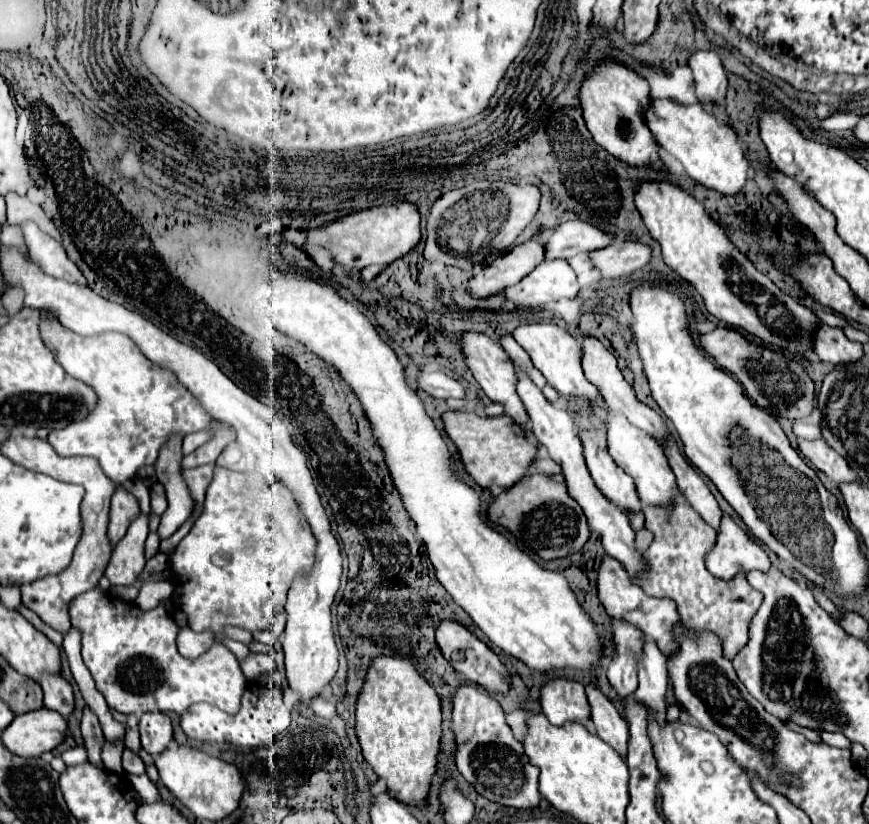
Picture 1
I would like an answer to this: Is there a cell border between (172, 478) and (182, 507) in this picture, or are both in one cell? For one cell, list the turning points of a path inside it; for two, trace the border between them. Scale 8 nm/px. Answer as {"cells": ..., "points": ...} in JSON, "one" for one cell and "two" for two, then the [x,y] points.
{"cells":"one","points":[[181,493]]}

